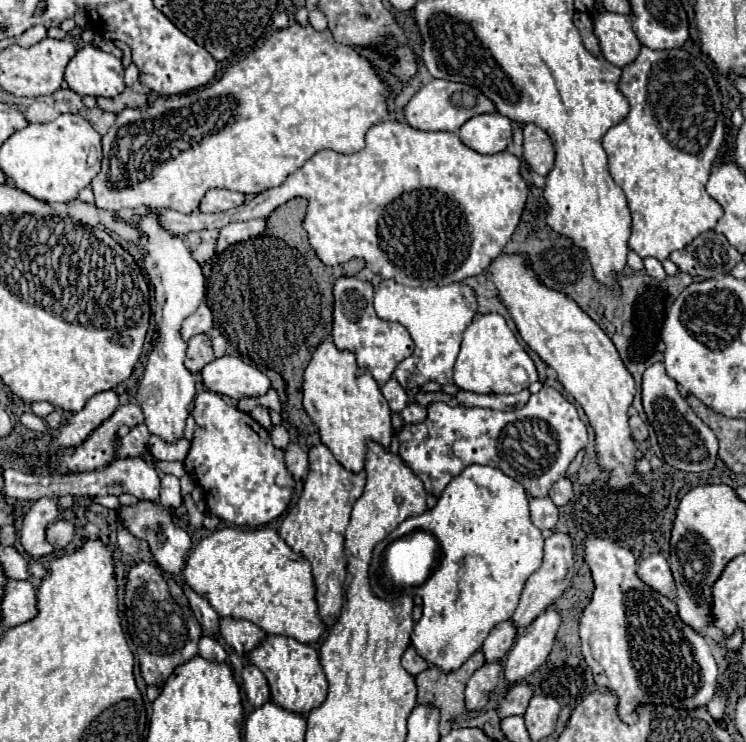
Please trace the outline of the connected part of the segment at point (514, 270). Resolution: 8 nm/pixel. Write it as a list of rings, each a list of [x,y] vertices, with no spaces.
[[[500,254],[492,260],[488,272],[498,290],[498,300],[508,308],[522,340],[558,372],[558,382],[584,408],[588,422],[596,432],[598,464],[612,472],[610,486],[634,486],[636,492],[648,494],[650,488],[636,478],[634,462],[642,452],[636,448],[628,426],[628,408],[634,400],[636,386],[612,340],[570,296],[540,284],[540,278],[532,272],[524,254]]]

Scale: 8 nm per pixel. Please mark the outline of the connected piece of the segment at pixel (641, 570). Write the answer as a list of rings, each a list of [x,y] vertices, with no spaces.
[[[652,554],[646,560],[638,564],[638,576],[642,582],[646,582],[650,588],[660,592],[662,596],[668,596],[670,600],[676,598],[676,586],[670,572],[670,566],[662,554]]]

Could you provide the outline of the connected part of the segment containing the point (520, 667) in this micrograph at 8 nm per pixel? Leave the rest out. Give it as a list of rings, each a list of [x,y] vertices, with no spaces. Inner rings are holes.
[[[548,608],[532,624],[520,630],[512,650],[506,656],[506,666],[504,666],[506,682],[524,680],[546,662],[554,646],[558,626],[560,626],[558,612]]]

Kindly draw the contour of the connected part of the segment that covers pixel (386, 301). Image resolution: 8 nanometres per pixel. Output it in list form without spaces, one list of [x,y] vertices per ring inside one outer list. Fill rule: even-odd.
[[[382,280],[374,290],[374,308],[382,320],[402,324],[416,344],[414,354],[404,358],[394,370],[394,378],[404,390],[420,388],[430,380],[452,384],[452,368],[458,356],[462,332],[468,328],[478,308],[476,294],[468,284],[456,282],[434,288],[410,288],[394,280]]]

